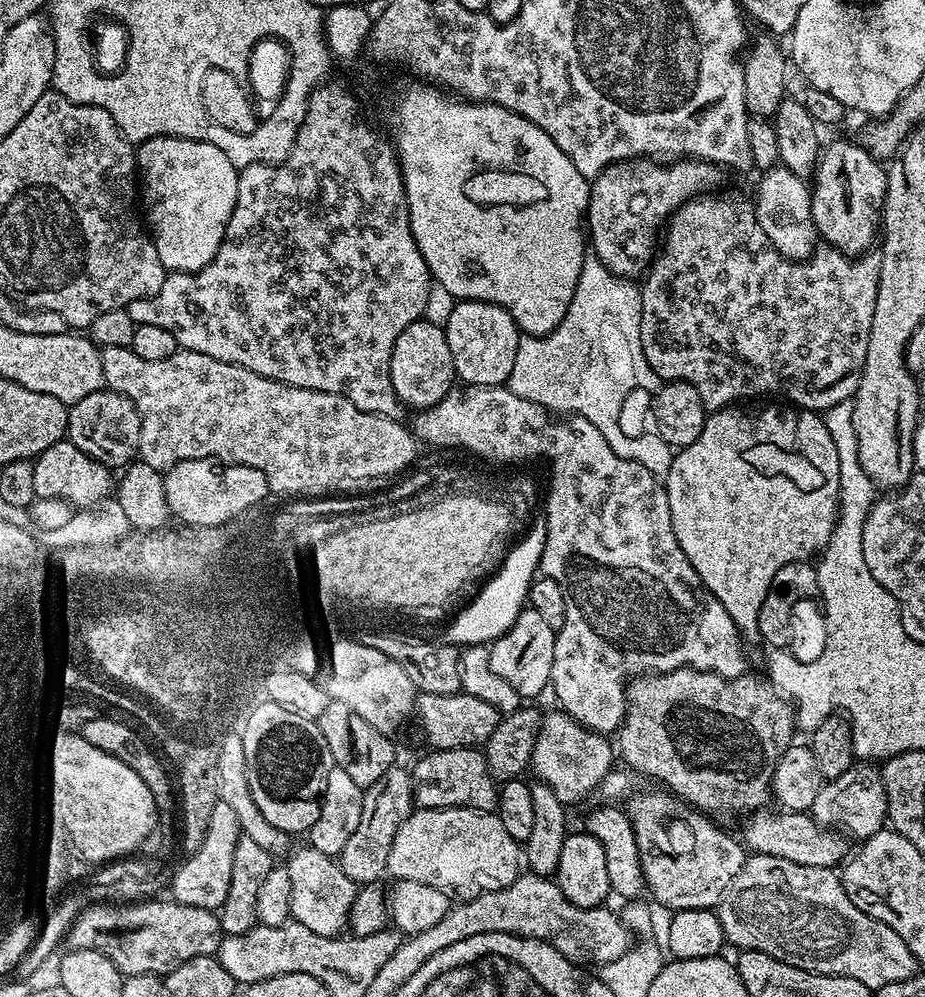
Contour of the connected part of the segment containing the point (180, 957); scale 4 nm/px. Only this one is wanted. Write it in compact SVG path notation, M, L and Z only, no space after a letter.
M171 898L160 899L117 903L120 912L112 912L112 961L125 977L160 974L190 962L190 958L216 956L220 949L220 917L213 909L186 906Z

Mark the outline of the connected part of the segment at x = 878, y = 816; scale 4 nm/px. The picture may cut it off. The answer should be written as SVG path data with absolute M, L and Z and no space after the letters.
M854 762L846 770L846 774L838 774L838 778L823 783L810 809L817 824L850 832L858 840L879 832L887 821L887 812L880 768L872 762Z

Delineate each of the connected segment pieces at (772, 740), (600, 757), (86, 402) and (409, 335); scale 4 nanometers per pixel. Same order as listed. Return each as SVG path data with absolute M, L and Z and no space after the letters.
M679 668L673 672L661 672L659 674L645 674L637 676L629 683L626 691L628 694L628 709L624 712L624 722L618 729L620 736L620 748L618 744L618 756L625 760L627 767L633 773L641 772L644 776L649 776L652 780L661 780L663 787L667 789L673 797L679 798L685 805L699 810L705 814L711 814L713 817L720 816L740 816L751 814L767 809L769 802L773 799L773 791L770 787L772 782L772 772L776 769L776 764L782 758L782 754L794 742L792 732L797 731L795 711L785 697L777 692L776 687L772 685L771 680L763 675L751 676L745 674L734 678L726 679L725 676L719 676L716 672L703 672L697 668Z
M563 710L555 711L543 717L542 727L536 734L530 768L533 773L536 771L535 779L548 784L560 800L580 800L590 792L595 793L602 778L613 771L614 748L608 745L607 735L590 731Z
M101 390L94 394L86 394L68 410L67 439L71 440L82 454L105 464L109 470L120 470L133 463L140 451L140 435L142 422L134 402L120 392Z
M421 318L410 322L410 326L406 326L402 334L398 334L398 342L394 342L394 350L390 354L390 382L394 386L394 394L405 409L432 408L438 402L442 402L442 398L446 398L448 392L453 391L455 384L452 383L457 383L457 380L454 358L450 358L450 346L446 342L446 334L441 325L430 322L427 318Z

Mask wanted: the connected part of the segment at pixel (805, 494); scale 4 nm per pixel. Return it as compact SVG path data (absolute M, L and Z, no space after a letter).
M729 406L713 411L704 421L702 434L694 438L690 446L679 449L672 457L672 465L666 477L668 501L670 502L670 518L674 526L674 534L678 538L678 546L682 546L682 554L690 558L690 566L700 576L704 587L726 606L726 614L734 618L740 631L741 640L758 638L756 623L758 610L762 610L762 598L766 598L766 590L770 590L770 582L774 582L774 574L795 560L811 561L813 557L824 551L830 542L830 534L836 525L840 507L840 479L838 478L838 446L834 446L834 438L830 438L830 430L826 430L823 415L807 410L797 410L792 406L784 408L744 408L748 406Z

